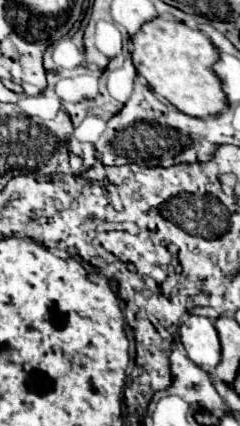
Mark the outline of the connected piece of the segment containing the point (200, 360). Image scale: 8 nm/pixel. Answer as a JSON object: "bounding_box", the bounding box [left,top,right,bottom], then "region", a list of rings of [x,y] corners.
{"bounding_box":[179,316,221,370],"region":[[[189,316],[187,322],[179,328],[181,342],[187,350],[187,356],[201,366],[203,370],[211,370],[221,360],[221,342],[217,330],[209,318]]]}

